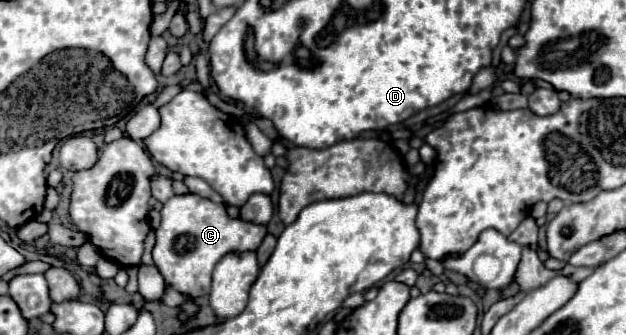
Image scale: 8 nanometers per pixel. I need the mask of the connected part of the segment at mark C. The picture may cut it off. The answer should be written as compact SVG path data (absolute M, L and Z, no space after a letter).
M181 194L169 198L161 208L161 224L155 230L153 262L161 272L165 286L179 290L189 298L207 296L211 290L211 272L227 252L257 250L267 234L267 226L231 218L223 204L215 204L199 194Z

